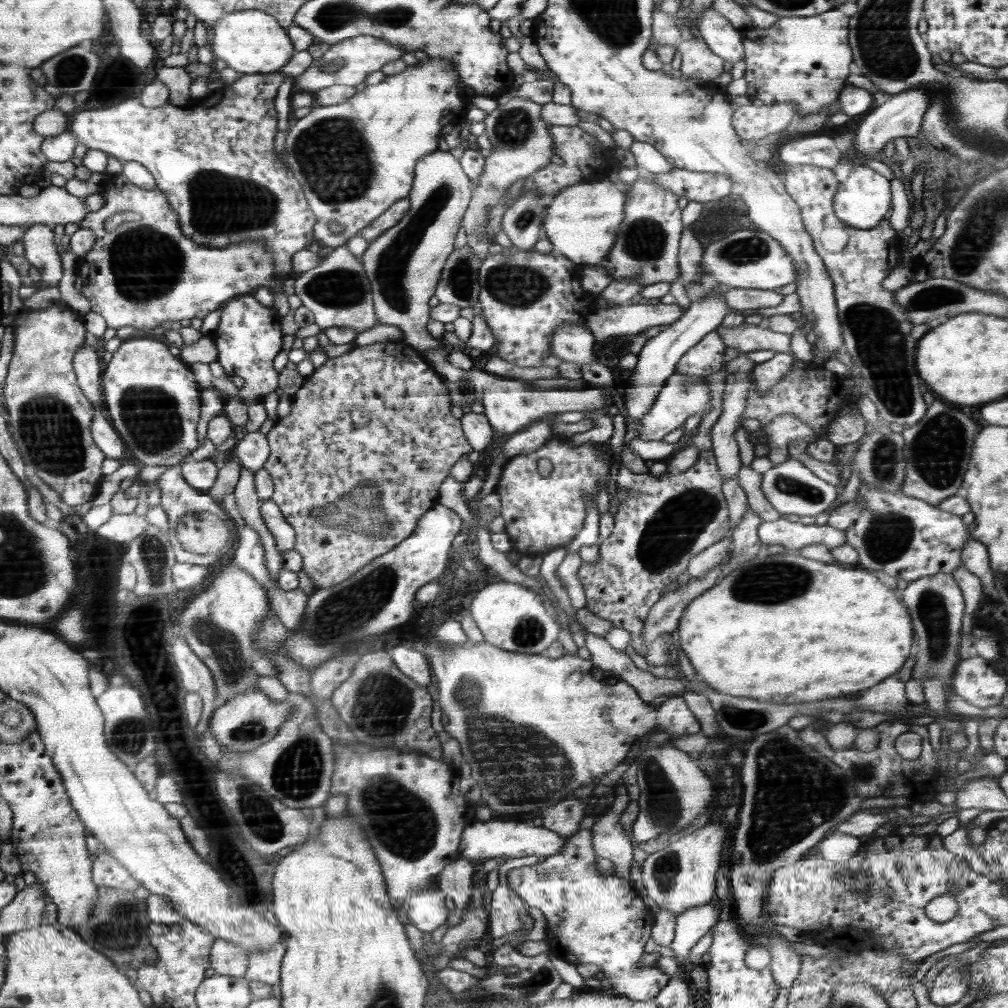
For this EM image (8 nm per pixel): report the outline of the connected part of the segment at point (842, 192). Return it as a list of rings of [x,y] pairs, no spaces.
[[[853,166],[848,178],[839,182],[839,190],[834,198],[834,210],[836,217],[845,225],[851,225],[856,229],[872,229],[884,221],[891,208],[890,200],[891,184],[888,178],[868,166]]]

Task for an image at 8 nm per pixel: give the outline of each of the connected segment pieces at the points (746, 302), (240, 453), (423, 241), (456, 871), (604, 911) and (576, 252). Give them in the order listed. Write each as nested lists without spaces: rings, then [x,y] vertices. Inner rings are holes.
[[[728,288],[721,296],[727,305],[735,310],[752,310],[778,306],[782,302],[784,295],[780,293],[780,288],[770,290],[760,290],[758,288]]]
[[[259,430],[234,440],[231,446],[236,451],[235,455],[240,458],[241,466],[251,473],[260,470],[269,457],[270,447],[267,436]]]
[[[438,150],[430,156],[424,156],[415,167],[414,186],[407,195],[410,203],[408,213],[396,226],[370,242],[360,259],[371,284],[373,305],[379,324],[398,326],[403,332],[404,341],[423,353],[446,345],[444,339],[432,337],[426,329],[431,317],[428,301],[435,295],[436,287],[442,278],[443,266],[454,250],[454,240],[466,216],[472,196],[470,178],[464,174],[460,162],[452,154]]]
[[[459,857],[448,863],[438,875],[439,888],[455,902],[452,916],[448,916],[446,921],[449,927],[461,923],[463,909],[470,903],[473,891],[472,874],[474,871],[470,861]]]
[[[590,829],[576,831],[568,837],[568,844],[562,851],[540,859],[532,866],[520,866],[510,870],[507,874],[508,887],[515,890],[528,907],[535,906],[544,914],[547,922],[544,940],[549,944],[550,954],[575,965],[588,962],[596,964],[605,974],[607,987],[614,994],[626,996],[630,1000],[653,1000],[667,986],[667,982],[675,977],[664,974],[656,965],[639,964],[644,954],[644,944],[650,938],[650,928],[654,926],[655,913],[644,906],[630,878],[599,870],[592,840]]]
[[[607,179],[564,187],[548,202],[548,216],[544,220],[545,238],[562,256],[567,256],[576,264],[598,264],[616,240],[616,228],[625,218],[626,197],[626,192]]]

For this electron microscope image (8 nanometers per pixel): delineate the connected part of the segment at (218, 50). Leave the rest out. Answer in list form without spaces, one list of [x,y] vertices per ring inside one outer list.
[[[258,9],[230,12],[214,26],[214,30],[212,52],[215,59],[224,60],[239,74],[267,75],[288,64],[296,53],[287,29],[271,13]]]

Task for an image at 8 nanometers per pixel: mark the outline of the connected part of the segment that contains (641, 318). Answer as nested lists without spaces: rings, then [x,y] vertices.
[[[630,302],[629,305],[623,306],[622,304],[612,306],[609,309],[599,309],[596,312],[587,316],[585,325],[588,330],[593,334],[596,344],[605,341],[610,337],[623,337],[634,336],[651,326],[660,326],[661,324],[671,325],[677,321],[681,316],[682,308],[677,304],[640,304],[638,302]]]

